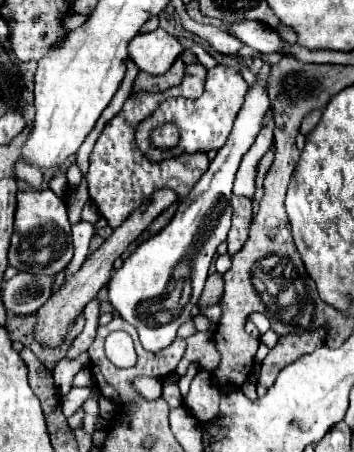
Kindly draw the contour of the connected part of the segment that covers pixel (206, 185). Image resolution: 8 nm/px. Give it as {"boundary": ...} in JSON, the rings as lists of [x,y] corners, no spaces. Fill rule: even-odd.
{"boundary":[[[254,82],[248,88],[246,100],[236,116],[234,128],[228,136],[228,142],[218,150],[216,158],[210,162],[210,168],[206,170],[206,174],[202,174],[202,178],[196,182],[196,186],[190,190],[190,194],[184,198],[184,202],[180,202],[170,224],[166,228],[162,228],[156,236],[142,242],[124,260],[122,268],[116,270],[108,282],[108,296],[110,296],[112,306],[120,312],[120,316],[126,322],[130,322],[138,330],[142,346],[150,352],[158,352],[158,350],[170,346],[170,342],[174,342],[174,338],[176,338],[178,326],[182,326],[184,322],[188,322],[192,318],[190,310],[198,304],[204,282],[208,278],[208,268],[210,268],[212,256],[214,256],[218,244],[222,240],[226,240],[228,230],[230,230],[232,182],[234,182],[236,170],[238,170],[244,154],[254,144],[268,110],[270,110],[268,86],[260,86],[258,82]],[[182,260],[186,260],[186,264],[190,266],[190,280],[192,280],[192,296],[190,296],[188,304],[182,308],[180,316],[176,320],[168,322],[166,326],[148,326],[148,310],[136,310],[136,308],[142,302],[160,298],[166,292],[166,286],[172,280],[172,274]]]}

